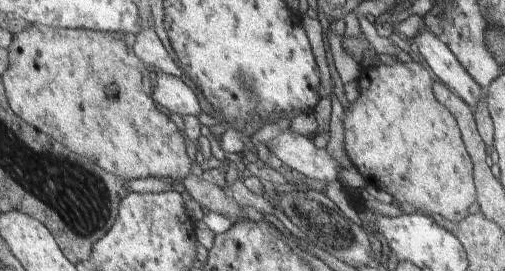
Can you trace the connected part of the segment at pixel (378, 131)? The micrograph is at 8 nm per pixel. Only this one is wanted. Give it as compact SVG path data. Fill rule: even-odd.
M420 61L399 62L365 68L359 81L360 97L345 111L345 148L368 185L390 193L395 200L409 203L419 212L441 215L454 224L468 218L472 205L479 201L475 181L475 162L464 142L464 131L455 114L436 96L436 81L428 66Z

